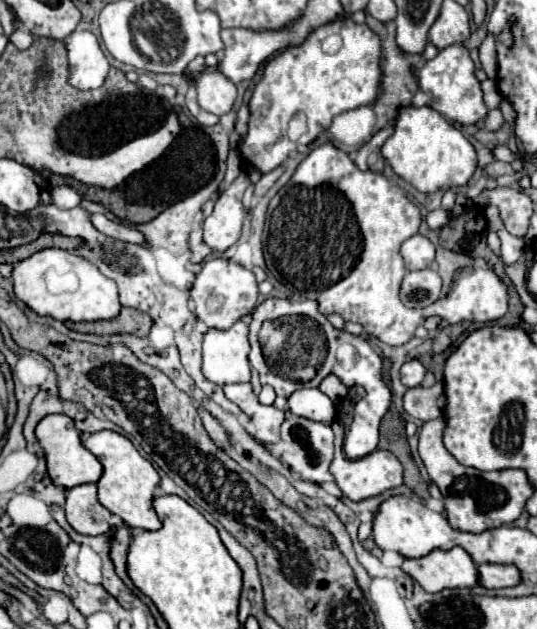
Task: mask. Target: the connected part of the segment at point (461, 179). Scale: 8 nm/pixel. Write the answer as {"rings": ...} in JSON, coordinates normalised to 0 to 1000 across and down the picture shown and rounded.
{"rings":[[[747,170],[728,218],[709,234],[732,272],[788,307],[821,297],[858,297],[885,272],[888,250],[881,231],[821,180],[803,170]]]}

